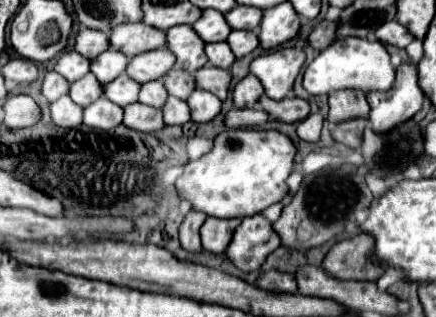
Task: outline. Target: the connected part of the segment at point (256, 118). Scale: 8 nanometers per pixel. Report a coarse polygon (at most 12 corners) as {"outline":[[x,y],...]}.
{"outline":[[231,109],[225,125],[235,129],[269,121],[263,109]]}

